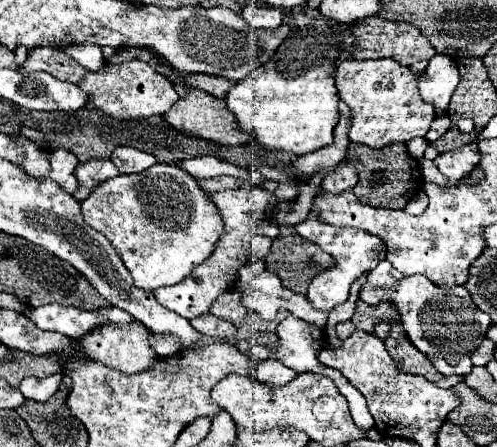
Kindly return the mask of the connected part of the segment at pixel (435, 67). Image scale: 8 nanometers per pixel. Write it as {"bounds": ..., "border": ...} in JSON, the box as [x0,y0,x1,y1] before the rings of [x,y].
{"bounds":[419,54,461,116],"border":[[[435,54],[429,60],[427,70],[421,74],[419,90],[421,90],[423,100],[435,106],[435,112],[439,116],[447,112],[451,94],[455,92],[459,82],[461,82],[461,76],[455,62],[443,54]]]}

